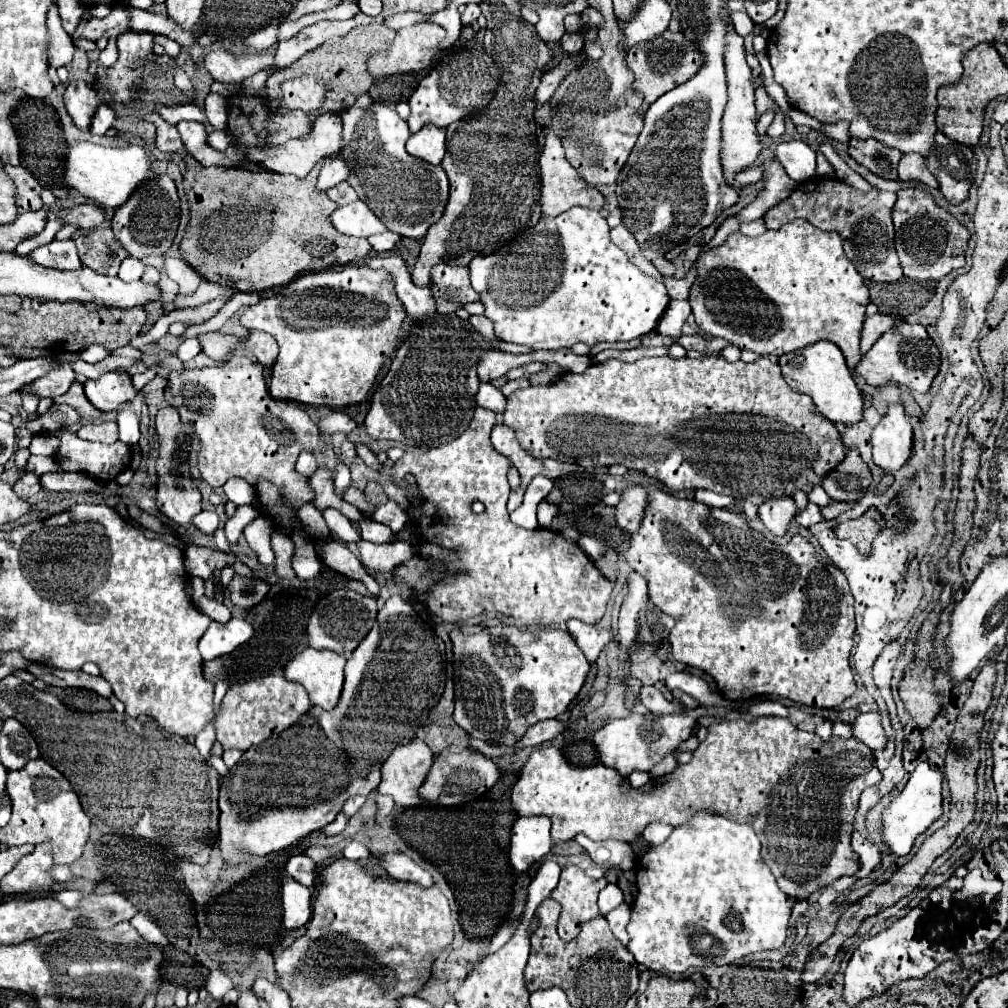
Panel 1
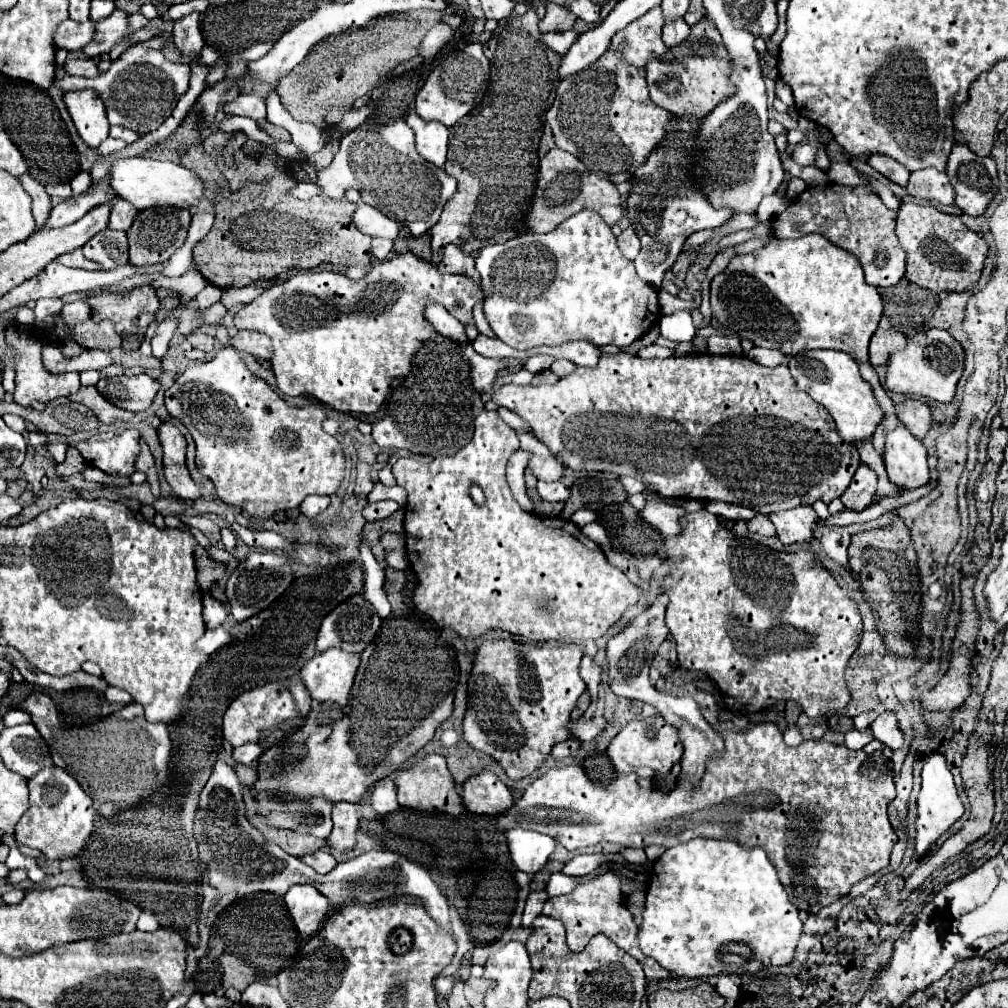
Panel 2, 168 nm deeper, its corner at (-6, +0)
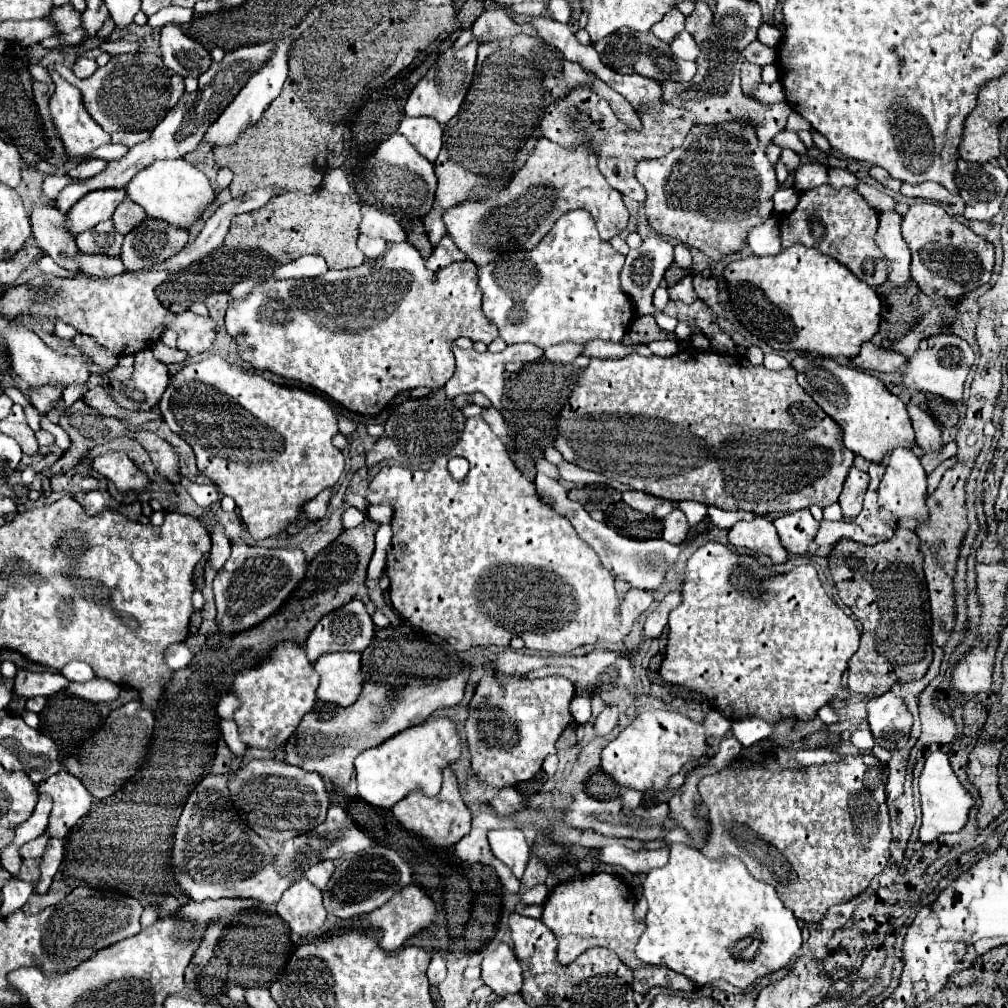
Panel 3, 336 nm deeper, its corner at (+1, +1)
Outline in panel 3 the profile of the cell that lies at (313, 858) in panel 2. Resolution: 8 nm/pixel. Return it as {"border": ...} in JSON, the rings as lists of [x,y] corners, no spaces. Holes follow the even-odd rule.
{"border":[[[326,860],[326,862],[314,864],[310,870],[306,870],[304,878],[308,878],[314,886],[318,886],[320,890],[324,890],[326,884],[328,884],[328,880],[330,880],[330,876],[332,876],[332,872],[334,872],[334,862]]]}

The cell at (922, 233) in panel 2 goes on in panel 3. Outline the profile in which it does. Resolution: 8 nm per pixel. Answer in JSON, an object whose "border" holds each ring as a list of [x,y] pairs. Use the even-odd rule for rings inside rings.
{"border":[[[932,202],[910,206],[902,220],[902,236],[912,252],[912,280],[928,298],[962,298],[990,282],[994,270],[994,246],[954,216],[948,216],[942,206]]]}

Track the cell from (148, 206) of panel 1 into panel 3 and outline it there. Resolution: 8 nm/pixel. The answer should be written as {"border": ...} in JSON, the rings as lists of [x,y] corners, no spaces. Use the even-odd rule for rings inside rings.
{"border":[[[146,218],[138,228],[124,236],[122,260],[128,272],[150,268],[178,254],[188,242],[186,230],[176,230],[170,224]]]}

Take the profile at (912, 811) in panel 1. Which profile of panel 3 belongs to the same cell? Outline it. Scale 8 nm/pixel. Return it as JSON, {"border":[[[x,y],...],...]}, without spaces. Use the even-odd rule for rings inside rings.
{"border":[[[936,750],[928,756],[924,770],[920,774],[920,794],[922,794],[922,826],[920,826],[920,840],[924,844],[934,842],[938,836],[948,832],[960,832],[966,822],[970,808],[974,806],[972,794],[960,784],[958,776],[954,774],[948,756],[942,750]]]}

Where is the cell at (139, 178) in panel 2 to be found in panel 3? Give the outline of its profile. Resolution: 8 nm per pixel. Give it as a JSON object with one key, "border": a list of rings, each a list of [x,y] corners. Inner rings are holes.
{"border":[[[156,160],[148,168],[140,170],[126,186],[128,198],[136,204],[140,204],[150,218],[158,218],[168,222],[174,228],[192,228],[214,204],[214,188],[204,172],[200,172],[196,166],[188,164],[186,160]]]}

